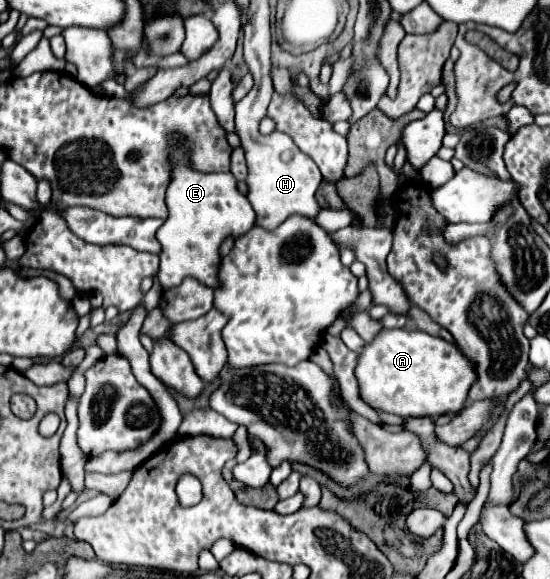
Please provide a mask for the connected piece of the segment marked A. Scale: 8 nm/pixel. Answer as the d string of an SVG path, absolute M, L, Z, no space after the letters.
M382 329L358 357L356 377L360 383L360 397L374 409L400 417L438 417L446 413L456 415L464 409L468 391L476 383L476 365L456 343L442 337L432 337L416 329Z

